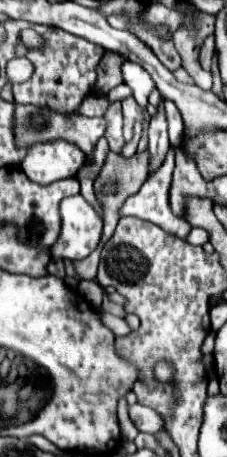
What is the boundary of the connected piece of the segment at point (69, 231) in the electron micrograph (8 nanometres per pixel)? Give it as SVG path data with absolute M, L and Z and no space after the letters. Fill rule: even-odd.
M82 194L68 196L60 202L60 218L62 230L50 248L52 258L80 260L96 250L102 238L102 218Z

